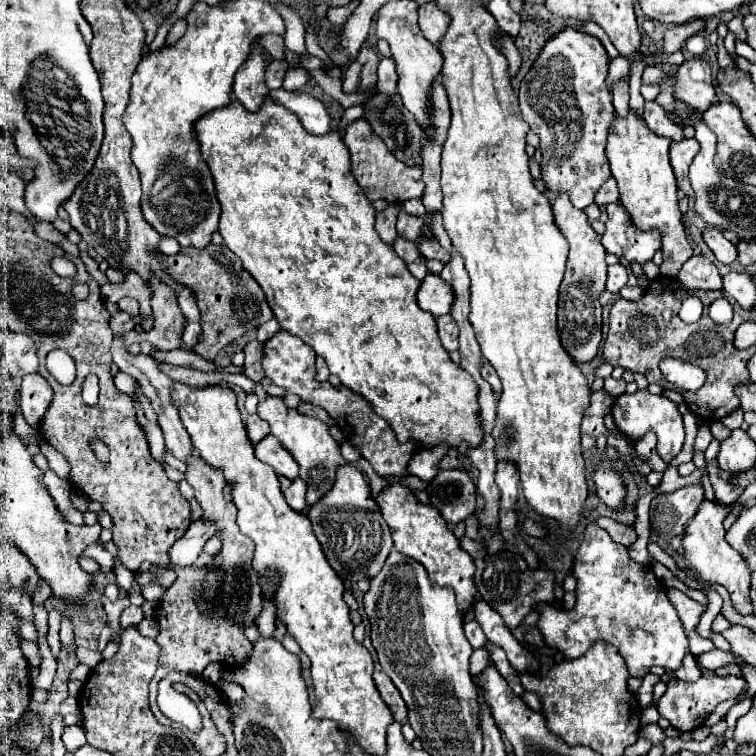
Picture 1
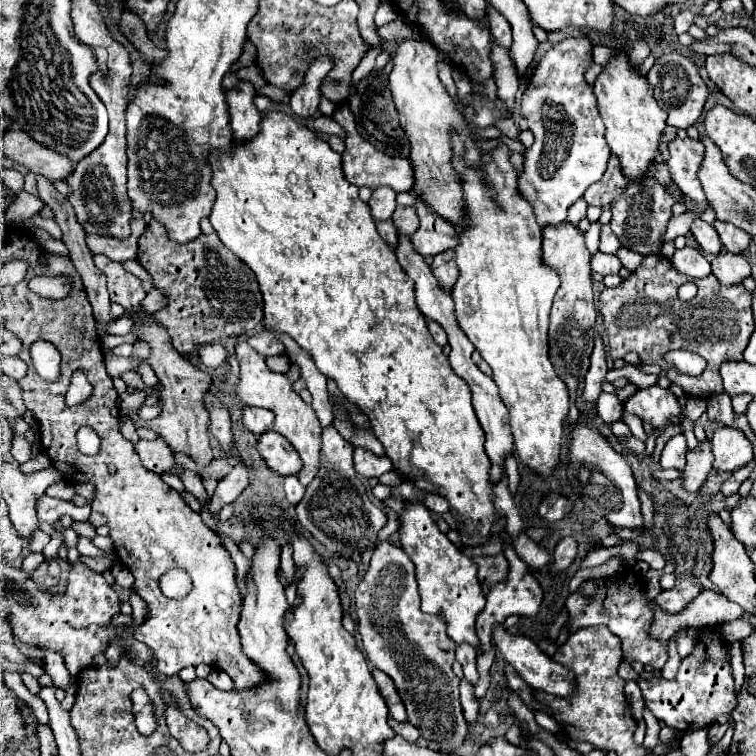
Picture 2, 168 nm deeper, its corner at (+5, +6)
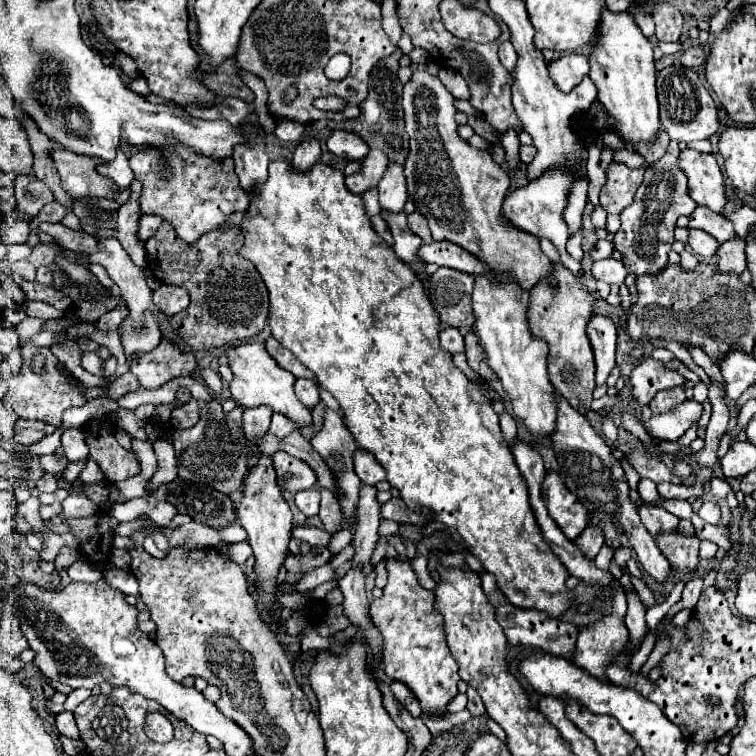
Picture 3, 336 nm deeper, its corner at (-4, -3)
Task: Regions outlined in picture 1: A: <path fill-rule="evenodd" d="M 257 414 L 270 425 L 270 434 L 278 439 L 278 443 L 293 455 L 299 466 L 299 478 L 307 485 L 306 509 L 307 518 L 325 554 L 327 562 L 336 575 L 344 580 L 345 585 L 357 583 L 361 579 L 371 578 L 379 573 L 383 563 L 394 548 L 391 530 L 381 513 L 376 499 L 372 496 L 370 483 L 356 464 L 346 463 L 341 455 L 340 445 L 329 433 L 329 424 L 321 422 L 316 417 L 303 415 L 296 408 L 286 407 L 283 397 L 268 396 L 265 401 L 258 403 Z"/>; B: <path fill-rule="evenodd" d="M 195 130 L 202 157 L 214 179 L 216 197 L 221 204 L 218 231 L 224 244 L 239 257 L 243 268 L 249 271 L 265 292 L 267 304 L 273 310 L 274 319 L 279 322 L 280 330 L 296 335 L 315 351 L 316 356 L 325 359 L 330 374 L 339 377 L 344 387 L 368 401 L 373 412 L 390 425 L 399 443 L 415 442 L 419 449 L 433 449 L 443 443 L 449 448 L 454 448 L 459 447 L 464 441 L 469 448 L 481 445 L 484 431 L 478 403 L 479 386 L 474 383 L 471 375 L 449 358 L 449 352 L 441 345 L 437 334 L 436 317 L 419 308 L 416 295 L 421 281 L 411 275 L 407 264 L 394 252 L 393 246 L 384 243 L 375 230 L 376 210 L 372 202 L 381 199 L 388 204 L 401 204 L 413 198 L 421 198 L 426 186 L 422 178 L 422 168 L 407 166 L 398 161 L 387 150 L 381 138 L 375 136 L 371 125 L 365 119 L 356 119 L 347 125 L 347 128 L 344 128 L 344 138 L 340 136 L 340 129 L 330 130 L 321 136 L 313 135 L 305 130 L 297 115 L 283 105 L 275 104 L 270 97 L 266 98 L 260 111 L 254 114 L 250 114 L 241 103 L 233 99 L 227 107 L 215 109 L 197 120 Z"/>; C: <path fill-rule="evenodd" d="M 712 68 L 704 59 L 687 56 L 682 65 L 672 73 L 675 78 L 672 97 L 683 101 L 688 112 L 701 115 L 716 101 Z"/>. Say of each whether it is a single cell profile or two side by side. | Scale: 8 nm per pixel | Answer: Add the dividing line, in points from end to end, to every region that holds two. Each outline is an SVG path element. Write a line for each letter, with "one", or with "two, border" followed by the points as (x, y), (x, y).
A: two, border (346, 463), (340, 464), (335, 470), (334, 483), (330, 489), (308, 506)
B: two, border (343, 138), (342, 140), (349, 153), (350, 172), (364, 195), (371, 202)
C: one

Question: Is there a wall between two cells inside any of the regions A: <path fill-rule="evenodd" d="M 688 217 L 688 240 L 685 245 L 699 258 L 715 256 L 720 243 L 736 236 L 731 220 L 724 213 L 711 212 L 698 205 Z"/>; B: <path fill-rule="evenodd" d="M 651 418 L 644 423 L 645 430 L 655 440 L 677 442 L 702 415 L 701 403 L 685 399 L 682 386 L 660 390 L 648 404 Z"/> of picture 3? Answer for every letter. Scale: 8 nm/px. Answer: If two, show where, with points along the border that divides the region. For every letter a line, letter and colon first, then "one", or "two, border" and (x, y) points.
A: two, border (688, 228), (695, 227), (704, 230), (719, 243)
B: two, border (686, 399), (663, 413), (651, 413)

